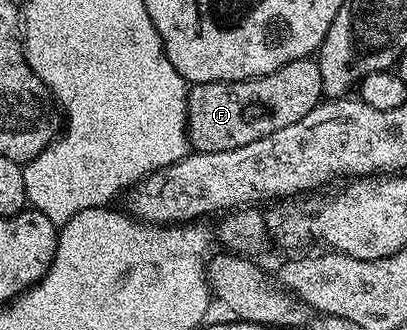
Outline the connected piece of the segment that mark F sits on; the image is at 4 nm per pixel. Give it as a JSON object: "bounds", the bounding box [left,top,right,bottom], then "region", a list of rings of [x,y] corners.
{"bounds":[186,57,323,153],"region":[[[314,57],[292,61],[278,71],[255,79],[235,83],[196,83],[186,93],[186,135],[190,138],[190,146],[194,151],[224,153],[240,149],[240,145],[252,145],[252,141],[260,141],[260,137],[268,137],[268,133],[300,121],[300,117],[312,113],[312,109],[323,102],[323,99],[320,69],[318,60]]]}

